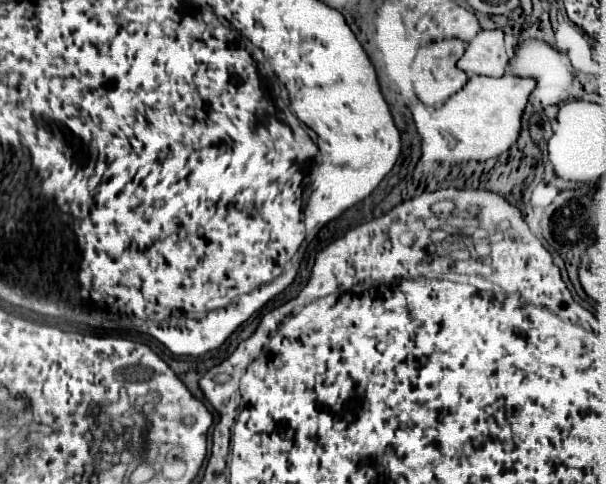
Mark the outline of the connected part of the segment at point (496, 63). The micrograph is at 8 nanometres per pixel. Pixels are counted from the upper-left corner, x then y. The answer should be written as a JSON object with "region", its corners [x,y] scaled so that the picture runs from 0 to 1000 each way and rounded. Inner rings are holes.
{"region":[[[825,60],[792,64],[769,97],[769,110],[756,126],[756,143],[779,155],[828,159],[838,130],[832,68]]]}

